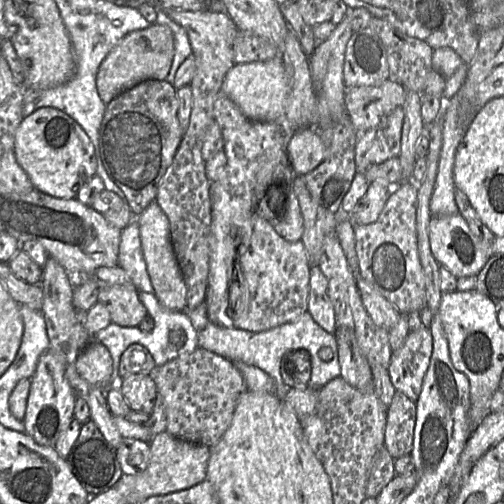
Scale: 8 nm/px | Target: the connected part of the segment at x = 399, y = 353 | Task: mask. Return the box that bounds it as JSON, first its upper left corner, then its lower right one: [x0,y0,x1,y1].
[388,325,433,402]

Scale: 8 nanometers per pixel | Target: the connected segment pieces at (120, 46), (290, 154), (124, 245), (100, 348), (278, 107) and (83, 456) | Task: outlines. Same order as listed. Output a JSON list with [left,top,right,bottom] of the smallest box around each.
[[96,24,174,104],[286,127,325,176],[118,219,154,294],[76,341,112,388],[221,56,289,121],[67,419,123,496]]

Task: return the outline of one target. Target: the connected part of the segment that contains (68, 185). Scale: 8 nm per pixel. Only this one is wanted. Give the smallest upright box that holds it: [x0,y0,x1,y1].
[15,107,96,199]

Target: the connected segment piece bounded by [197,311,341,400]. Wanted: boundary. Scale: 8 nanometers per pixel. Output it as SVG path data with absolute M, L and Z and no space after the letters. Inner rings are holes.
M308 311L304 312L294 322L258 333L235 327L222 327L209 322L204 329L198 331L197 345L200 348L228 359L232 363L242 362L256 366L266 372L275 381L275 394L282 400L291 389L291 387L284 383L280 373L281 359L288 351L304 349L308 352L312 367L308 386L313 389L320 389L341 374L334 334L321 328L313 320ZM323 348L330 348L332 350L333 357L331 360L324 361L320 358L319 353Z

